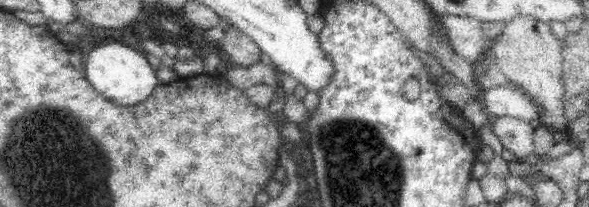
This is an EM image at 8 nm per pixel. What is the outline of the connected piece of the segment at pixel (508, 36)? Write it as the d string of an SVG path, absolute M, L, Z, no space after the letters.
M516 17L505 24L504 31L489 42L486 62L490 77L510 87L517 87L540 109L544 127L560 139L566 139L569 121L565 116L563 55L561 45L549 25L532 17Z

